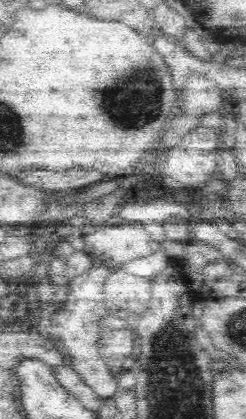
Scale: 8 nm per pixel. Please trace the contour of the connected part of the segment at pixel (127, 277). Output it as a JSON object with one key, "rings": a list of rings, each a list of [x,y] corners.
{"rings":[[[125,269],[111,271],[103,283],[103,298],[111,309],[135,311],[135,315],[140,315],[149,301],[149,281]]]}

